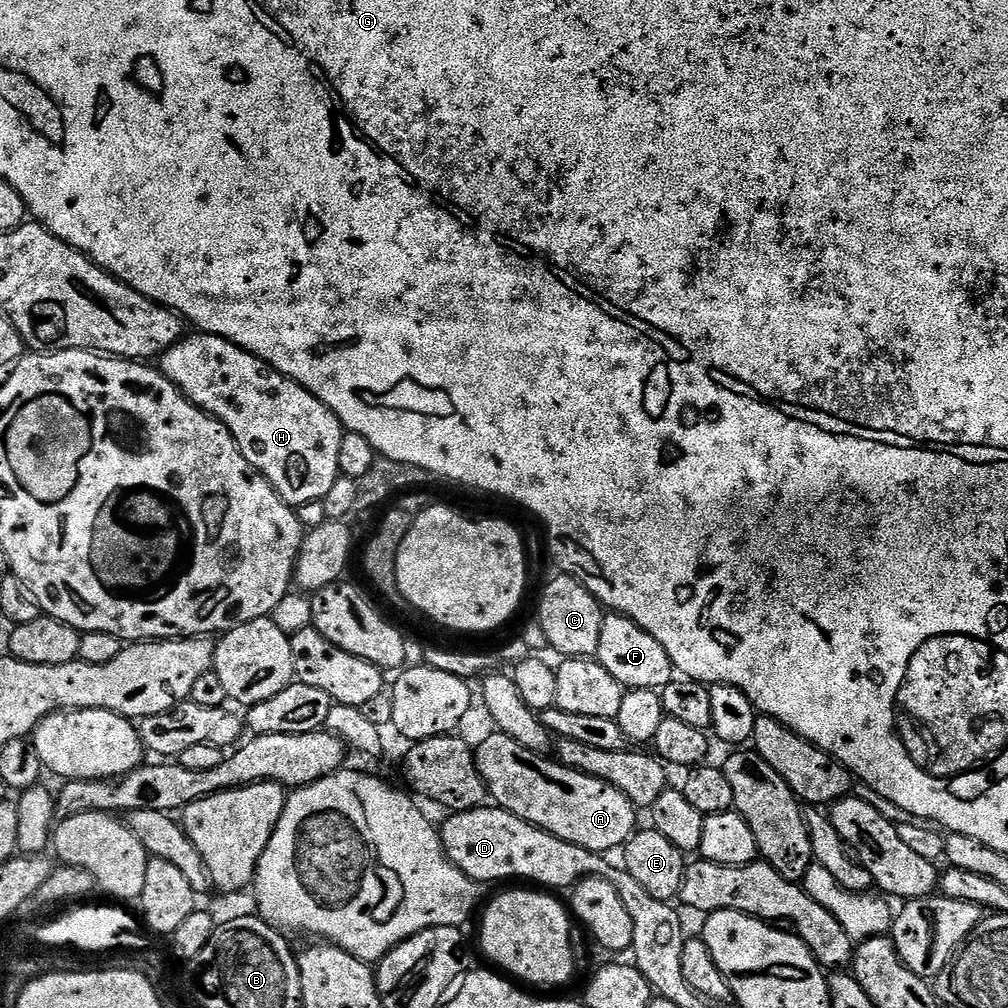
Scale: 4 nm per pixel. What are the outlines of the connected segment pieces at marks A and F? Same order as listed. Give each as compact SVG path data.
M493 731L491 735L480 745L477 743L474 751L476 765L495 807L504 808L574 846L601 854L627 844L637 831L638 809L622 790L577 768L568 768L547 755L526 750L526 746L518 746L518 742L506 734Z
M619 614L605 615L602 622L602 634L598 638L598 650L595 659L600 661L614 678L618 678L625 690L633 688L650 688L659 690L674 679L674 669L670 654L662 650L662 646L651 634L646 634L638 622Z

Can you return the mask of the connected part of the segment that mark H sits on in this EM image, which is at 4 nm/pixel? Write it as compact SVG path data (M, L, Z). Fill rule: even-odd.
M191 334L185 335L178 343L170 346L158 357L158 367L161 374L194 406L198 406L203 412L207 412L208 415L216 417L216 419L220 420L226 426L226 430L230 430L230 434L234 438L238 450L242 450L242 454L246 458L246 462L250 462L250 466L254 466L254 470L258 470L267 478L272 489L284 501L290 505L299 506L311 500L323 500L326 494L330 494L330 486L334 486L334 482L341 476L340 467L338 466L338 449L342 447L342 438L346 429L341 424L339 418L317 396L310 394L301 384L294 382L288 376L282 375L278 370L274 370L266 362L259 360L254 354L250 354L246 350L234 346L228 340L223 340L217 336L209 336L207 334L192 335L196 336L191 336Z

